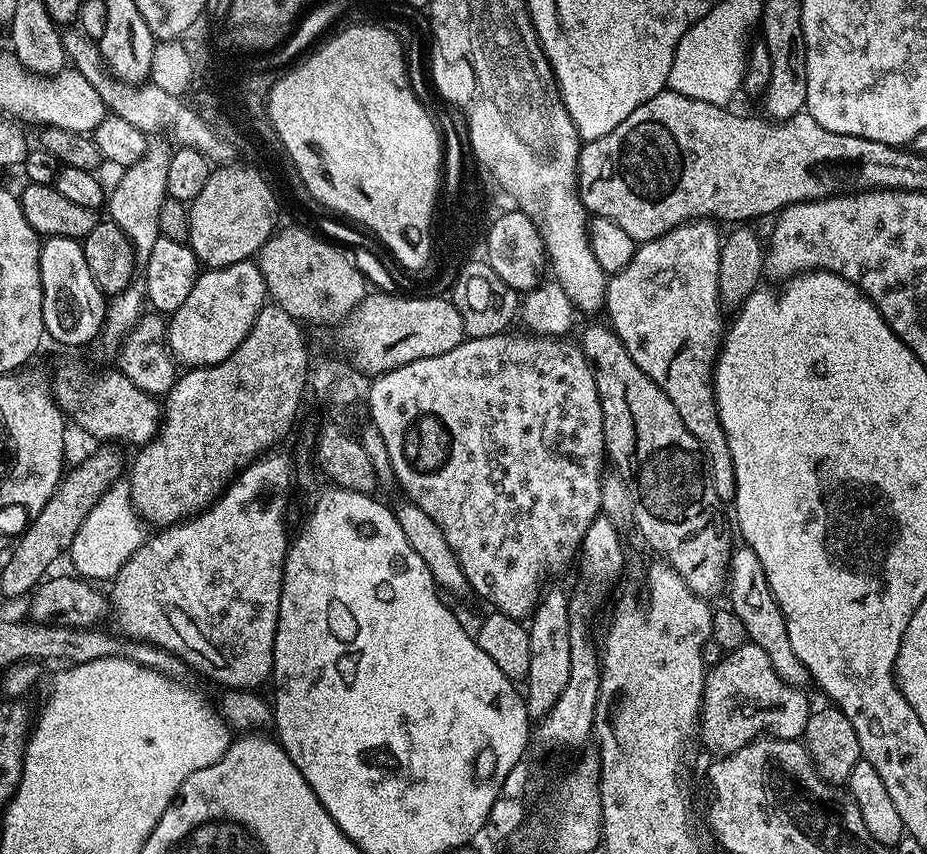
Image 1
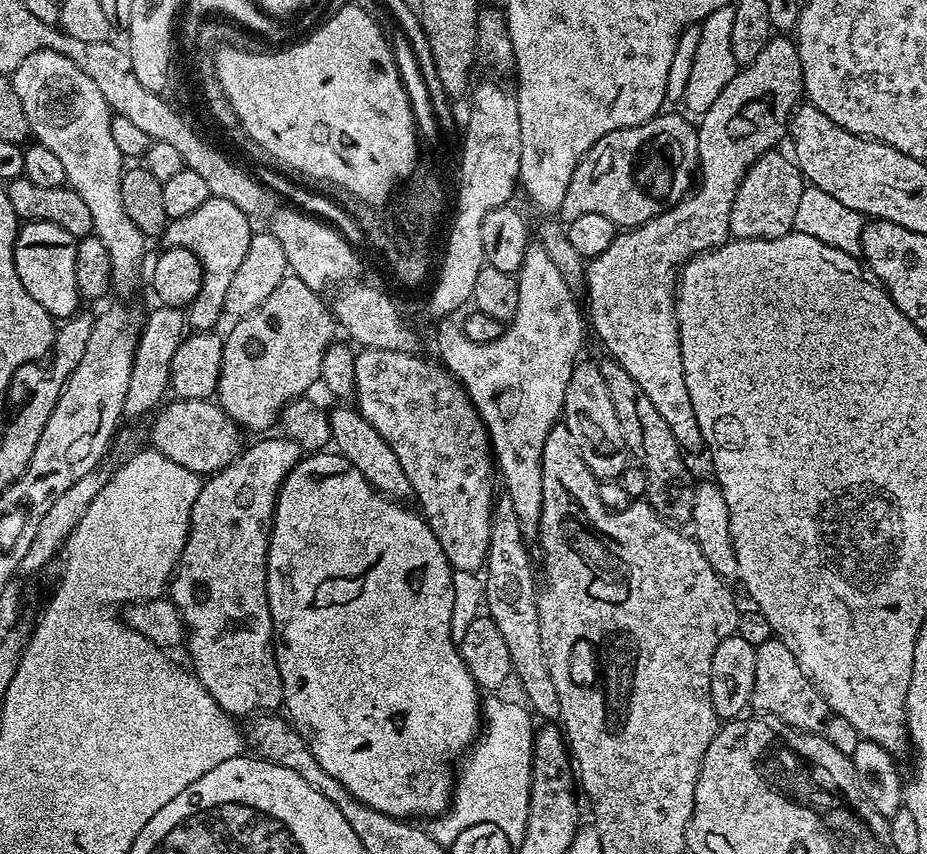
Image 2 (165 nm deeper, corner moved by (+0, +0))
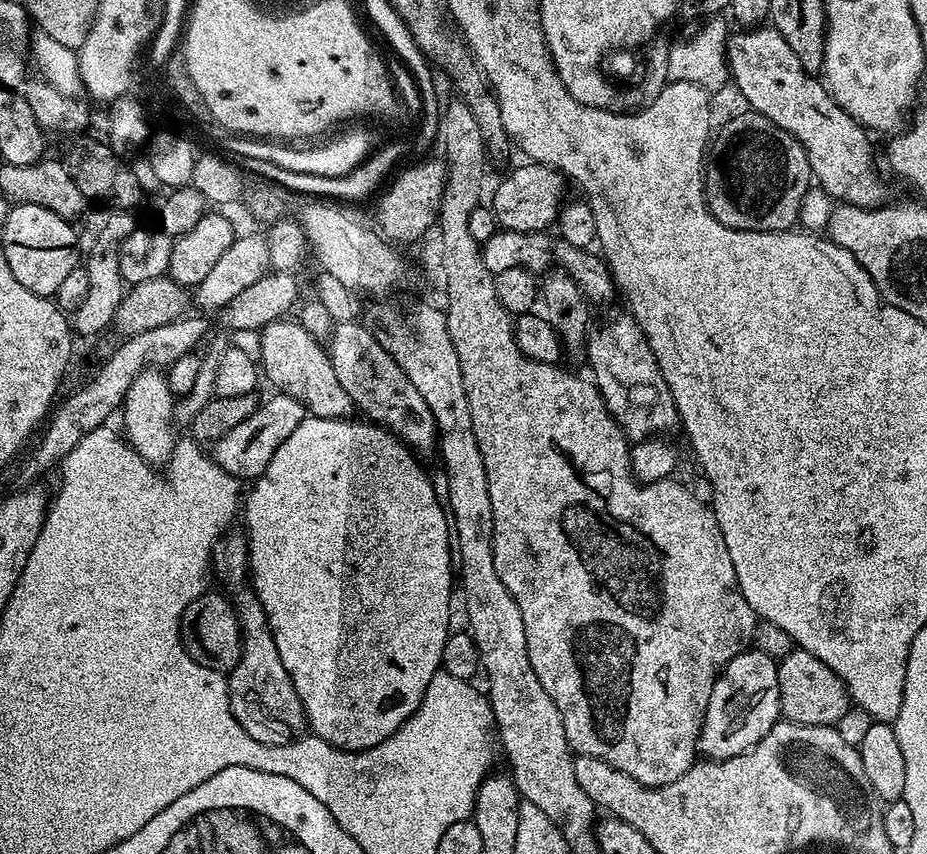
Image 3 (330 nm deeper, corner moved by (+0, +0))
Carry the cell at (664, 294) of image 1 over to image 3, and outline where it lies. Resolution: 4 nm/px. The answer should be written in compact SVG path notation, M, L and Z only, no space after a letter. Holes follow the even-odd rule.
M498 230L482 246L482 255L486 262L486 270L490 273L501 272L502 270L514 270L521 266L528 269L533 274L544 274L549 271L552 256L557 260L559 267L567 272L569 276L585 297L593 305L600 304L603 300L608 300L614 293L614 277L609 271L608 265L595 251L575 248L566 243L565 240L557 239L553 246L547 240L544 232L509 232ZM552 248L552 252L551 252ZM596 255L596 256L595 256ZM596 303L596 304L595 304Z

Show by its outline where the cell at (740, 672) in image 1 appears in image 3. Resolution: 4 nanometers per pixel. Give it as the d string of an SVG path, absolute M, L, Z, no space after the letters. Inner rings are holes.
M793 647L786 658L782 658L777 663L778 690L780 691L780 715L787 723L805 724L806 726L826 726L835 725L846 714L850 706L850 697L847 688L814 654L806 650Z

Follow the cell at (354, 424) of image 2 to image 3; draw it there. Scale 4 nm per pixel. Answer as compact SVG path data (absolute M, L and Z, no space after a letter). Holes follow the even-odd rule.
M281 318L271 321L265 325L258 337L258 364L262 369L263 379L265 376L276 392L298 398L305 413L310 416L342 420L353 415L352 399L350 394L346 394L342 382L338 382L338 377L334 375L334 366L328 357L327 347L307 333L295 319Z

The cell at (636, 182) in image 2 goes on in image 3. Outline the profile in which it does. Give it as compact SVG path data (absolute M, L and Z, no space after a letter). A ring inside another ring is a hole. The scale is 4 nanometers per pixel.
M524 162L521 168L516 168L496 189L492 192L490 207L496 216L496 223L501 229L509 232L544 232L548 227L555 225L560 218L560 209L566 203L564 197L564 184L566 177L563 172L552 168L549 164L537 164L535 162Z

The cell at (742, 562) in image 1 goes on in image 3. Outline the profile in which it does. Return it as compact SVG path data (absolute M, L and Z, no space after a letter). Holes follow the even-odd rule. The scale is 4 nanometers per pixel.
M621 310L617 316L604 320L600 325L589 331L586 341L586 357L592 363L591 379L596 389L602 394L608 412L616 419L624 435L629 438L655 437L657 434L668 434L671 428L681 427L680 415L674 402L674 394L670 394L670 386L666 378L662 378L662 370L654 358L654 350L650 350L650 342L644 336L643 330L633 318L631 312Z

